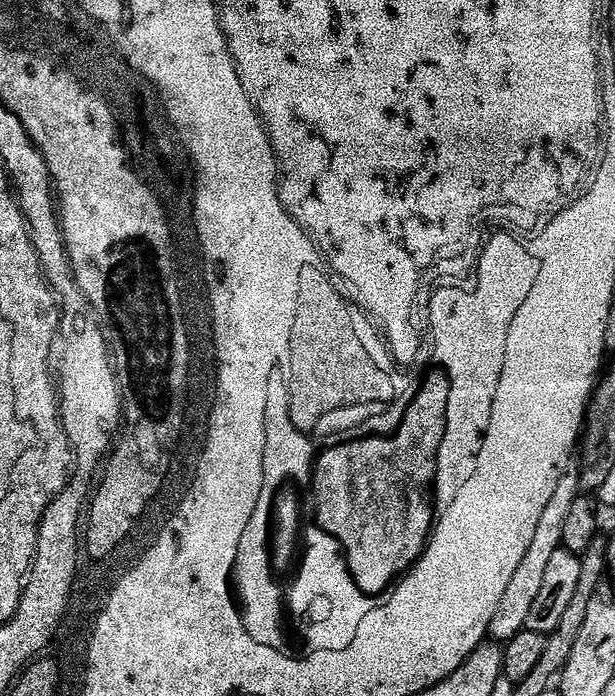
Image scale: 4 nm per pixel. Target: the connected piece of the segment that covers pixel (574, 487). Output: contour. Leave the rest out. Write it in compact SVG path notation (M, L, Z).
M565 471L560 481L556 484L554 494L550 494L550 502L546 502L546 508L542 510L542 518L538 518L538 526L534 530L534 540L526 550L518 570L514 570L514 578L510 578L510 586L502 593L498 602L498 610L494 610L494 618L490 618L488 636L496 642L507 642L516 637L519 632L525 631L524 623L530 614L530 606L534 604L534 598L538 598L538 589L542 586L542 577L546 574L546 562L550 562L550 554L561 551L562 522L570 506L575 502L578 489L581 487L575 471Z

